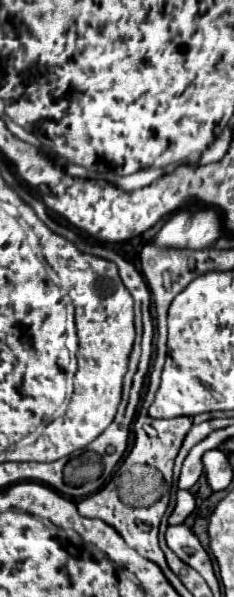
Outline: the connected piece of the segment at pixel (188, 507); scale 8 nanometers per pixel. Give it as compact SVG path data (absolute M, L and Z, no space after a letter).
M178 490L178 504L172 512L172 516L168 518L170 524L182 524L196 508L196 500L188 490Z

